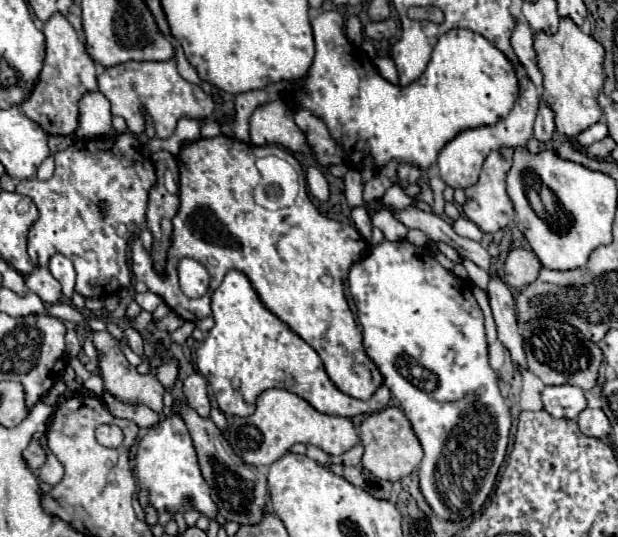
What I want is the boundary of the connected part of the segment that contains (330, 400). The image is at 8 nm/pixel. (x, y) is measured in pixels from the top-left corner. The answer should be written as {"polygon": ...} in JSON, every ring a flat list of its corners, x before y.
{"polygon":[[226,273,222,285,212,295,212,311,214,327,196,349,196,367,208,379,222,413,238,417,252,415,256,397,264,389,276,387,276,381,326,415,370,415,388,405,392,395,386,385,382,385,368,401,360,401,338,391,326,375,318,353,260,301,256,289,244,273]]}

